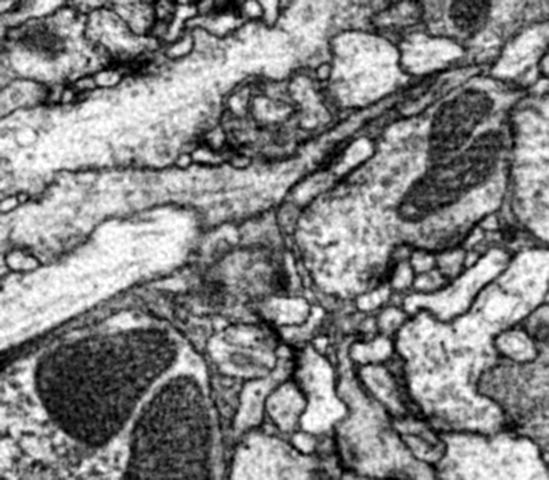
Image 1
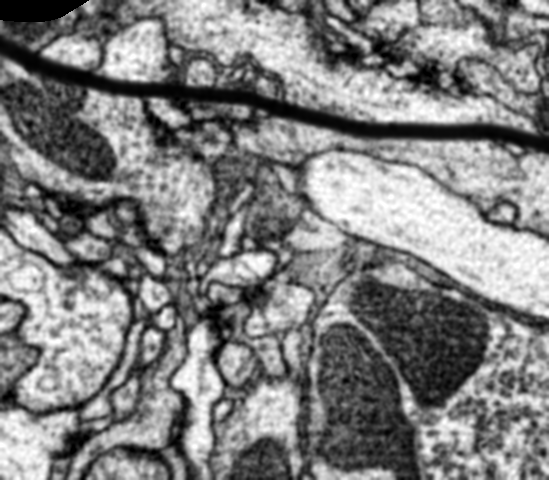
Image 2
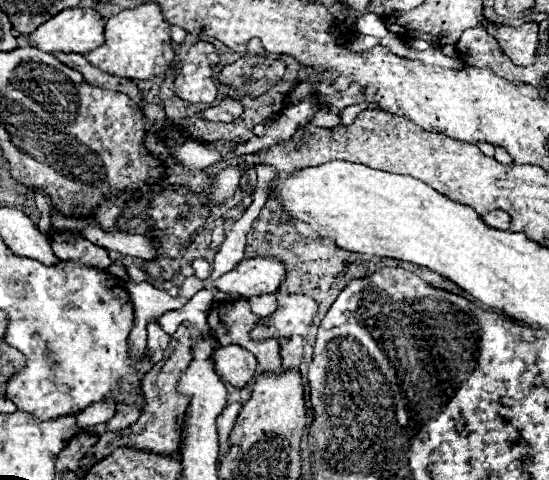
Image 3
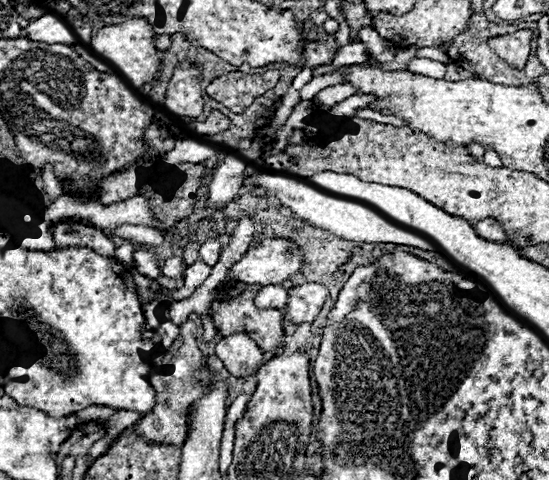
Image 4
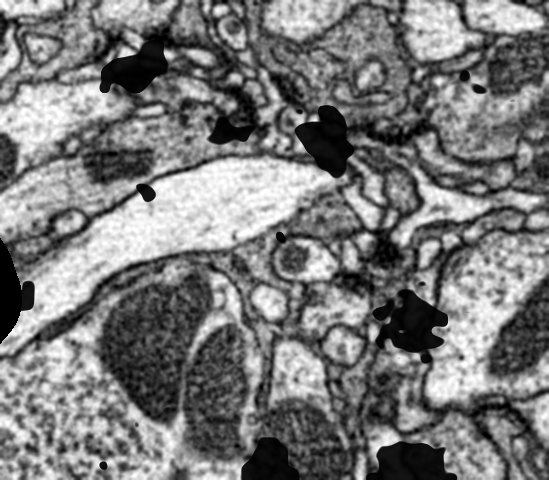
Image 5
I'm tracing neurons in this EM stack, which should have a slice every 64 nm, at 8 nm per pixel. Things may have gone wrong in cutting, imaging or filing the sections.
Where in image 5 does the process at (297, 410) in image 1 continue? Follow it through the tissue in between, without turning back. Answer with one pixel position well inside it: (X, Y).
(343, 345)

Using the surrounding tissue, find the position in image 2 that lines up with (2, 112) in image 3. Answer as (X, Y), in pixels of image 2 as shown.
(5, 93)

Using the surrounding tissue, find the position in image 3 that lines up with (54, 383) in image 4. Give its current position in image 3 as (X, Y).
(51, 387)

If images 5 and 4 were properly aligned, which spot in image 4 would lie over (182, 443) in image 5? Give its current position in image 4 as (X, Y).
(404, 439)

